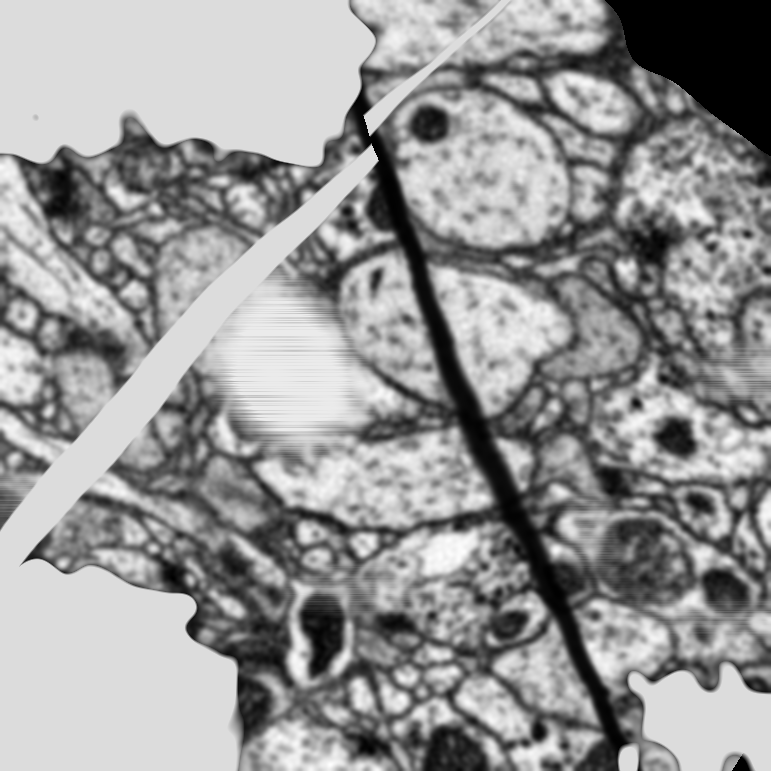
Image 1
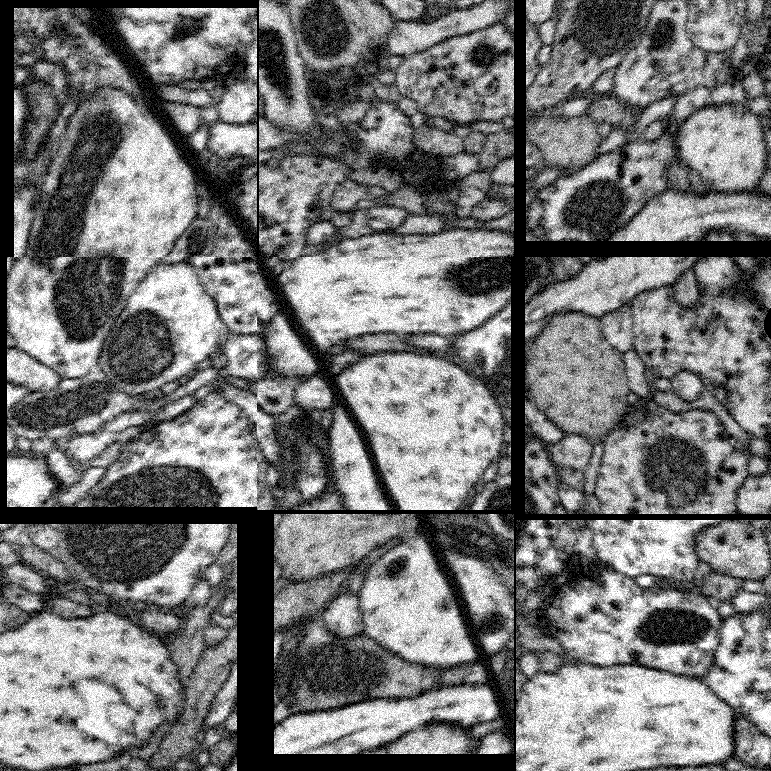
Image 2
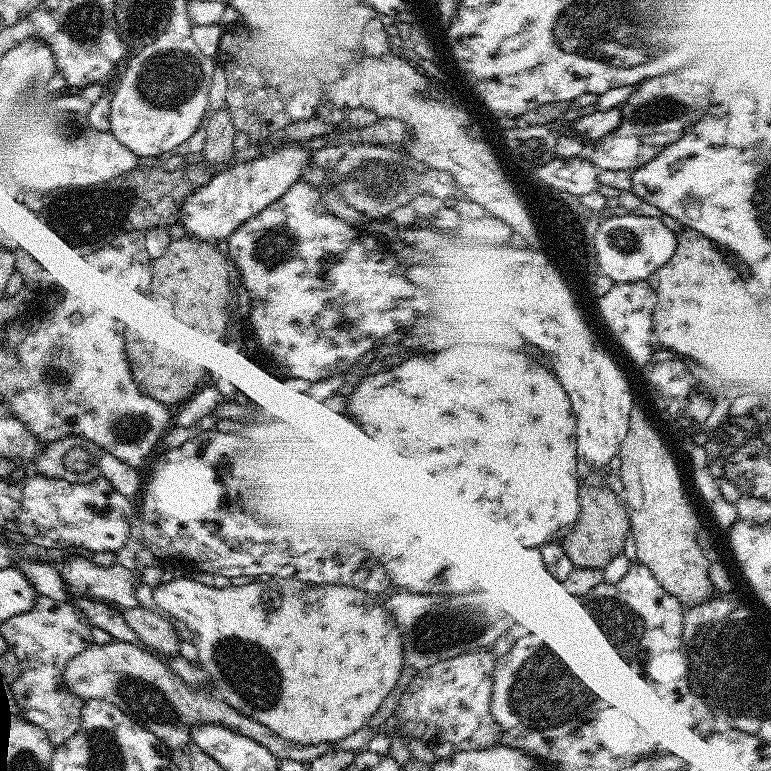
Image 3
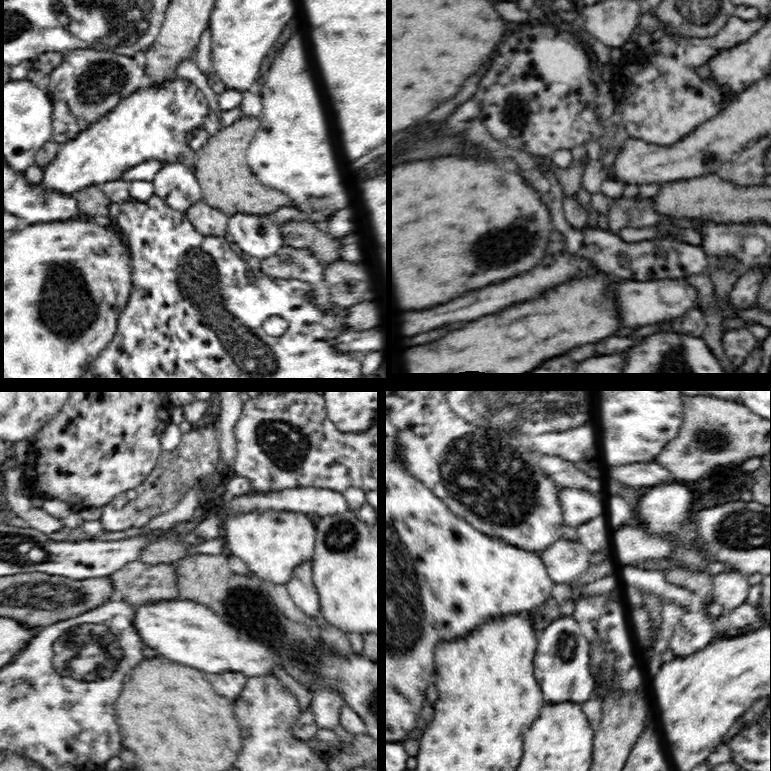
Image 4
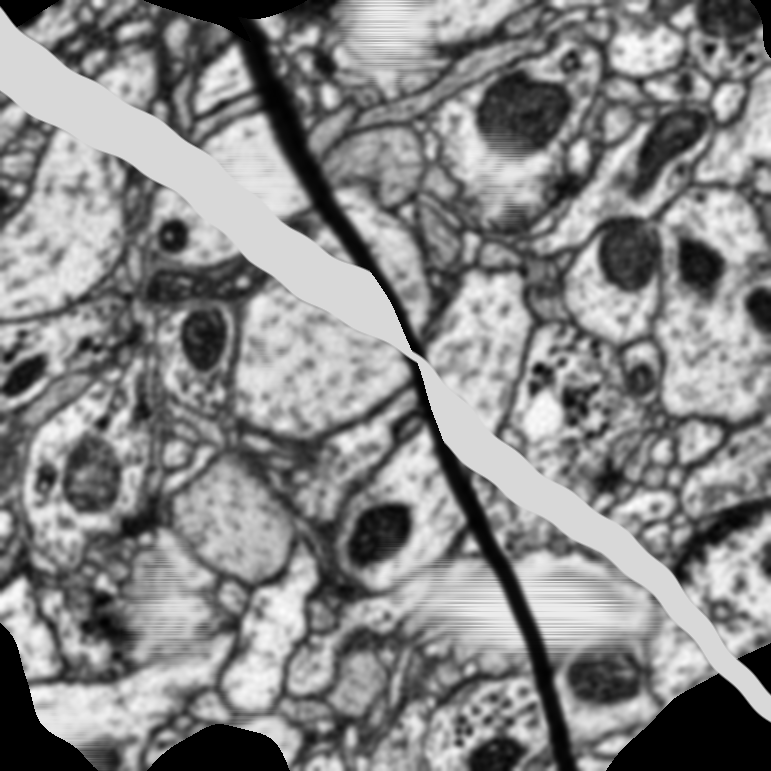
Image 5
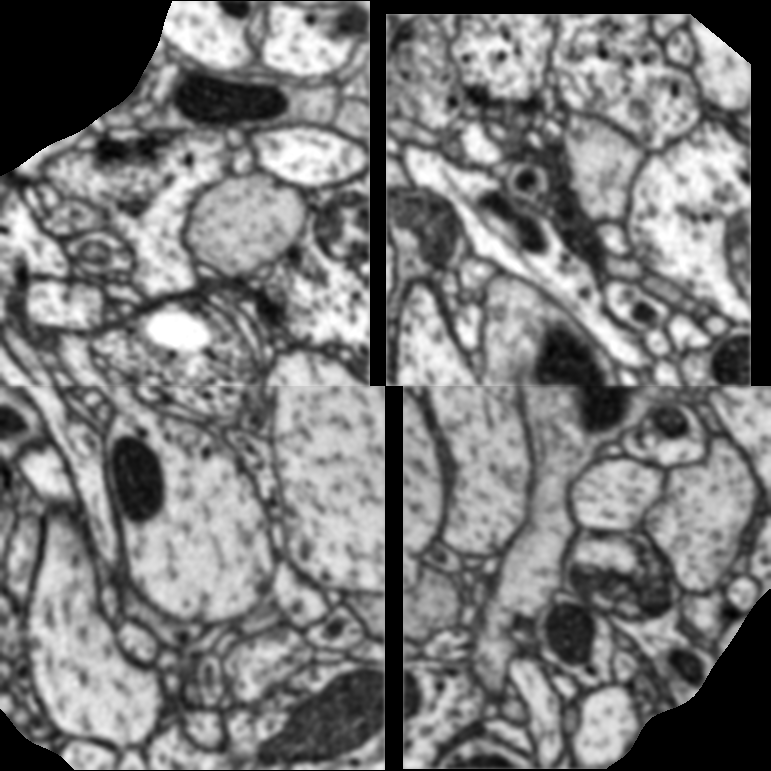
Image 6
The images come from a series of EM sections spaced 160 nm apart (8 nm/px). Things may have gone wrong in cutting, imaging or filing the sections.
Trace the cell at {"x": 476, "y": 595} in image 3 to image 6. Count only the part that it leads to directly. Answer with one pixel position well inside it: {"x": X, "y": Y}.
{"x": 301, "y": 603}

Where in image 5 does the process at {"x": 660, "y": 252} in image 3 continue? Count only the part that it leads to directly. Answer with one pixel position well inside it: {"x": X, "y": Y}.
{"x": 642, "y": 362}

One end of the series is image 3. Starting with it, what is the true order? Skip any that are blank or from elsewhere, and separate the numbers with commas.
3, 6, 4, 1, 5, 2

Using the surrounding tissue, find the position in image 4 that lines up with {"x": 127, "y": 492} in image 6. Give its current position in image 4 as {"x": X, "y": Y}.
{"x": 508, "y": 265}

